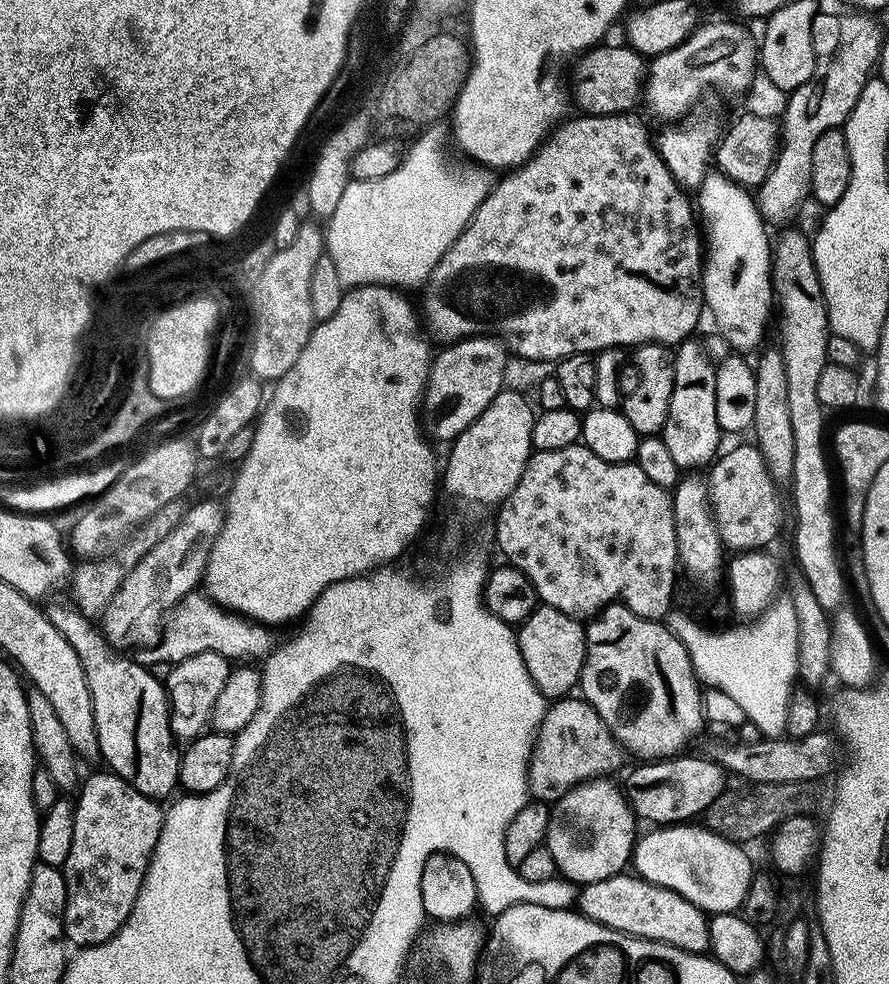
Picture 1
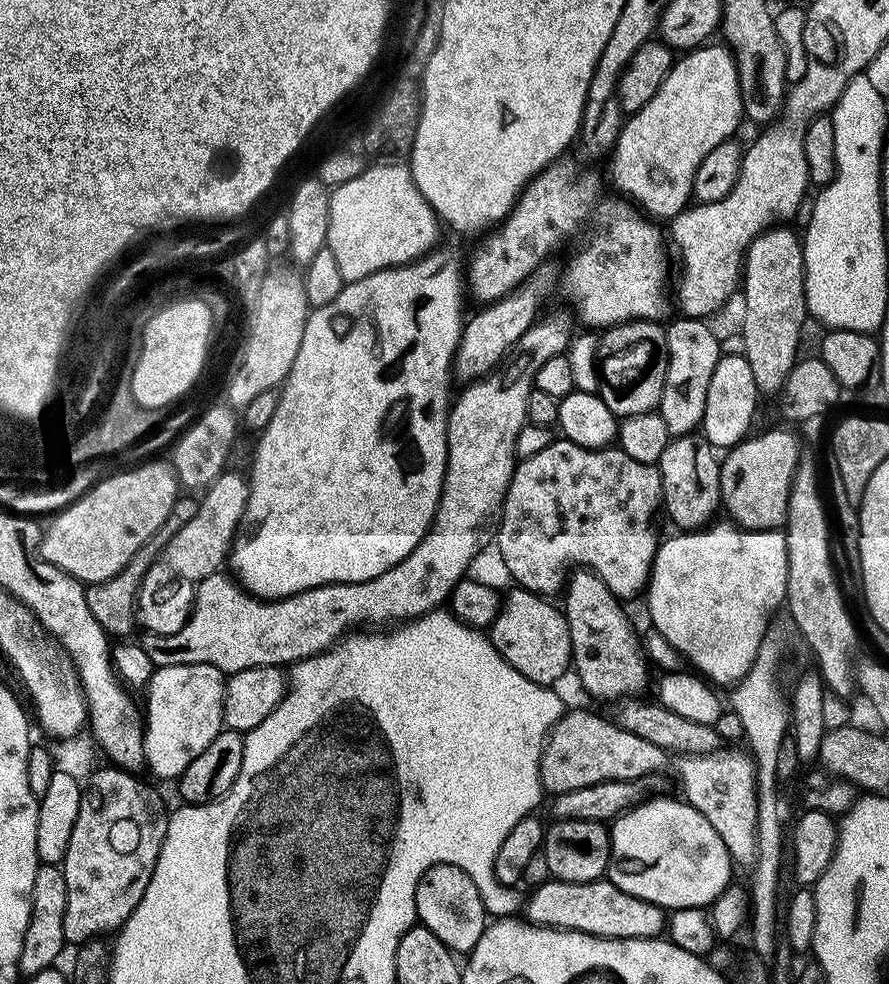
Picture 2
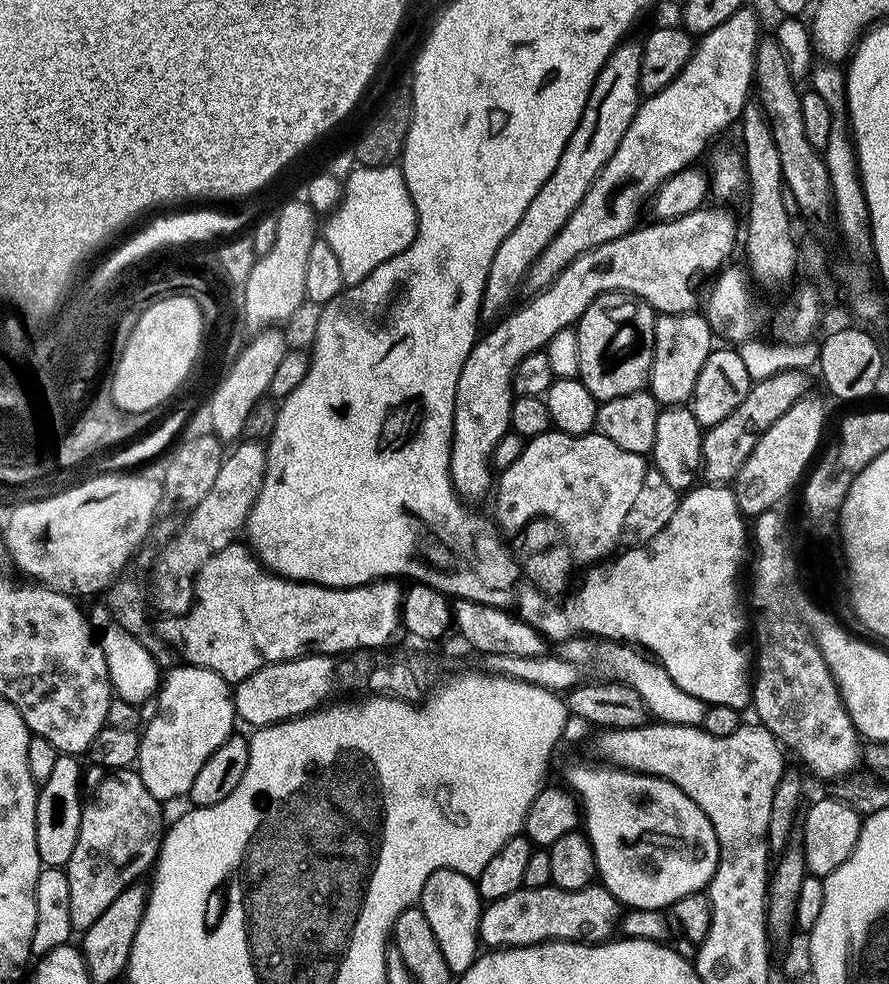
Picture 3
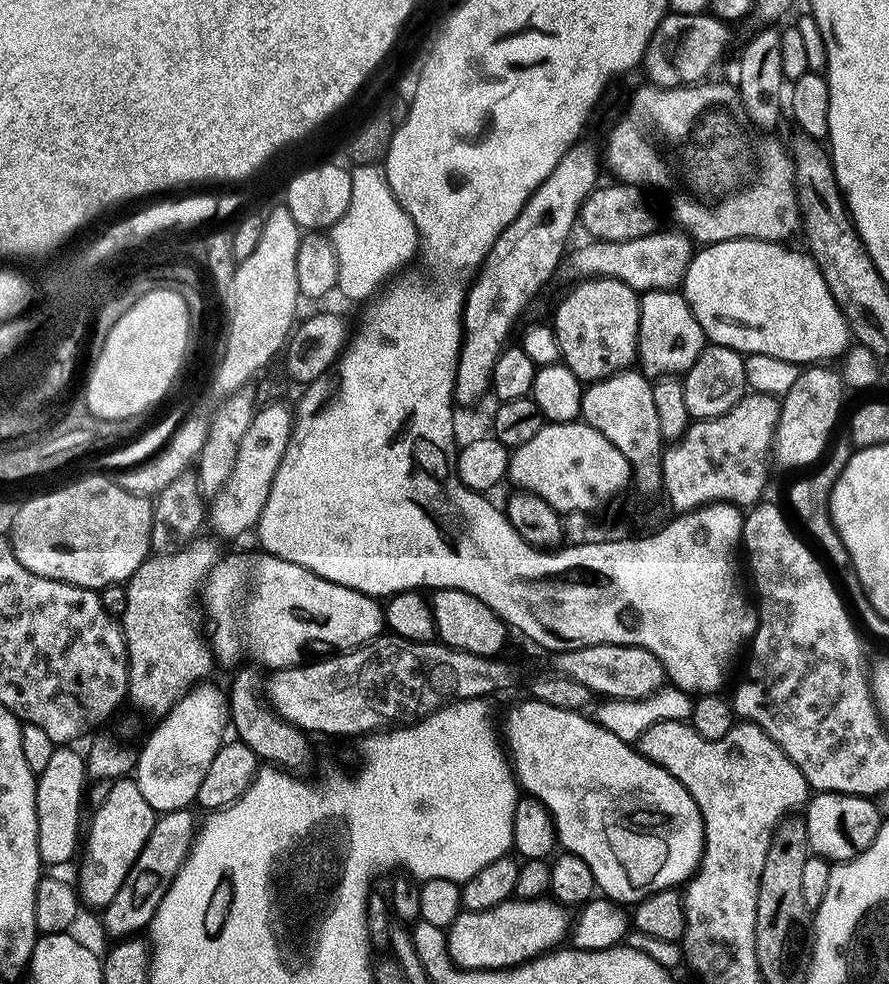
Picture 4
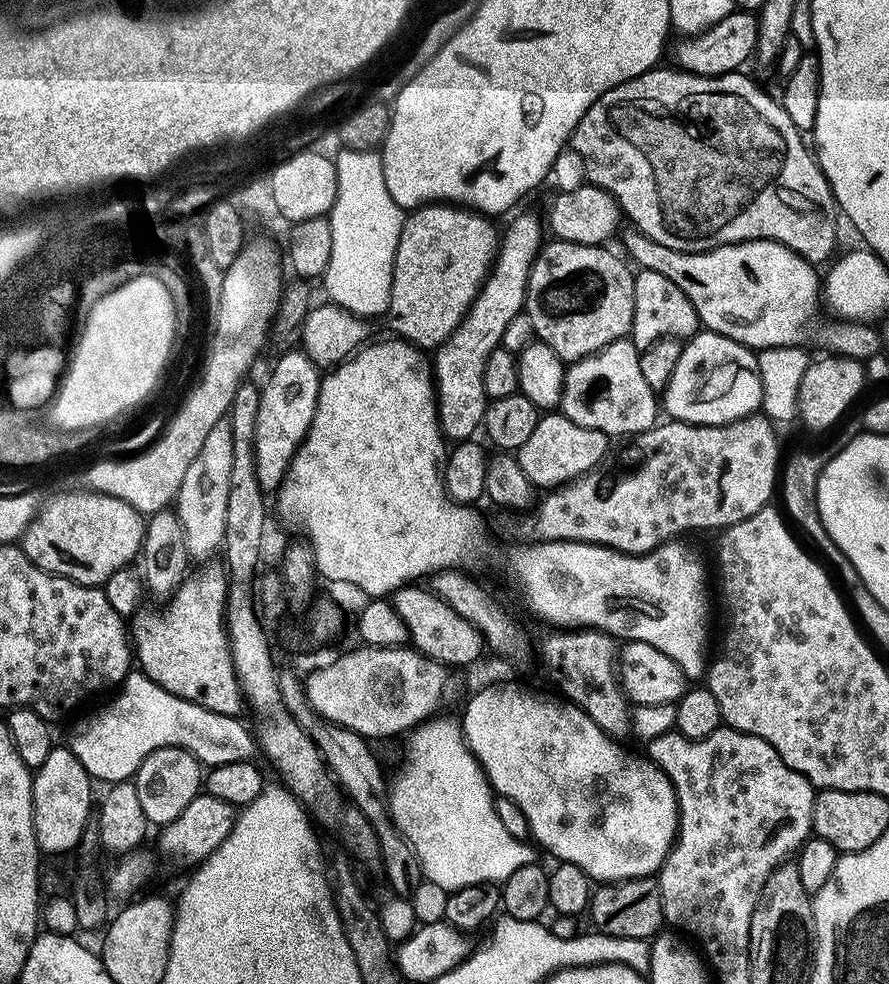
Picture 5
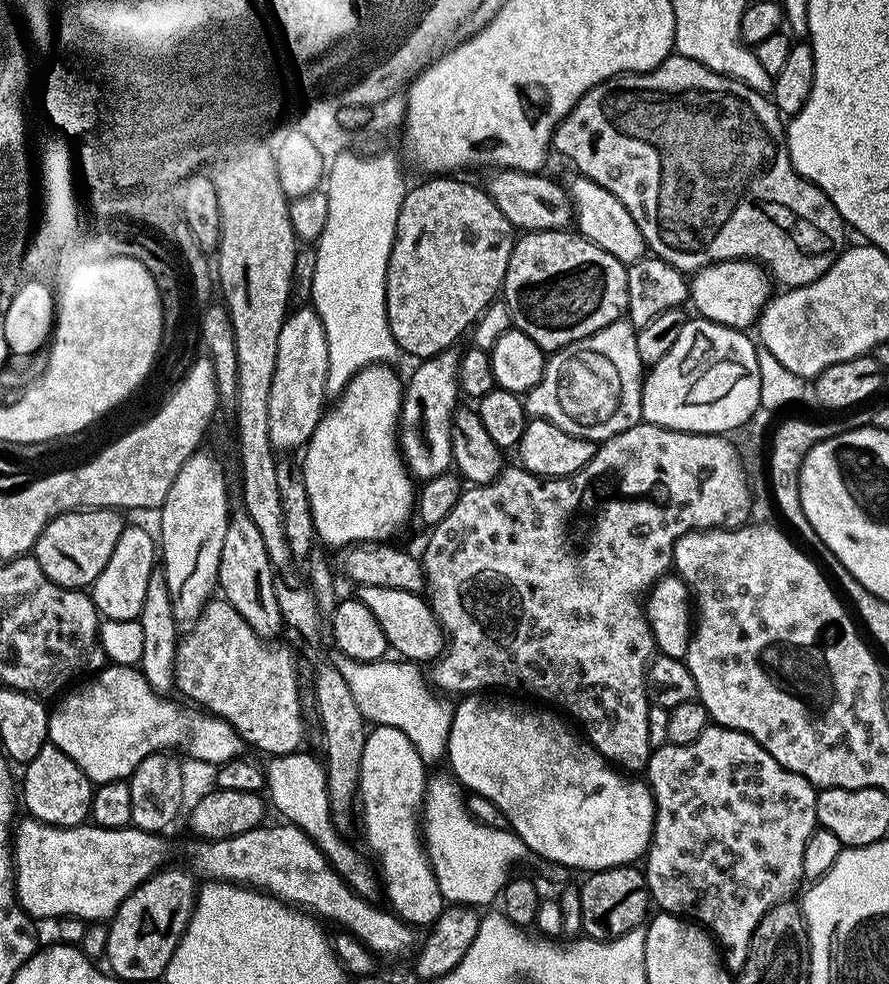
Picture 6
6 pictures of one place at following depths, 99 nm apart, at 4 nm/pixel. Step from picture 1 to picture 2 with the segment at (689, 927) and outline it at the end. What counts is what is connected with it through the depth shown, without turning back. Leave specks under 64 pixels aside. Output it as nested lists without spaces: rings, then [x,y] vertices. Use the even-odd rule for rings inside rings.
[[[607,878],[589,883],[566,883],[565,880],[553,879],[537,885],[533,892],[524,913],[529,923],[625,940],[655,939],[666,928],[666,914],[662,908],[618,890]]]

